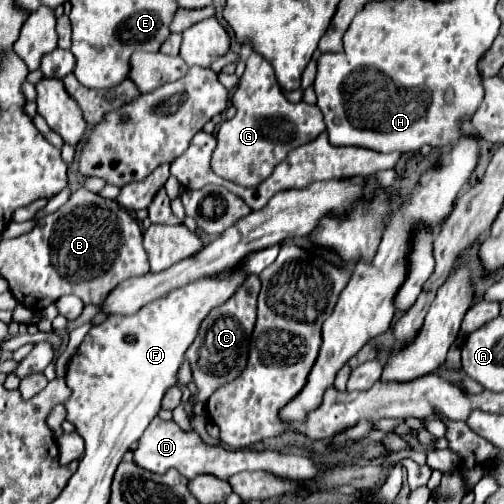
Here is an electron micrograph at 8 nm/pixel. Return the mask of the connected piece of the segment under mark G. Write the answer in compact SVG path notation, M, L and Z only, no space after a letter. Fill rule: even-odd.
M252 52L246 60L244 76L240 78L230 100L236 108L236 116L232 120L224 120L220 126L218 146L212 154L212 170L220 178L238 186L254 188L256 184L262 184L262 180L266 180L272 170L288 156L292 146L314 140L320 132L324 132L322 112L306 102L288 102L280 92L274 68L256 52Z

